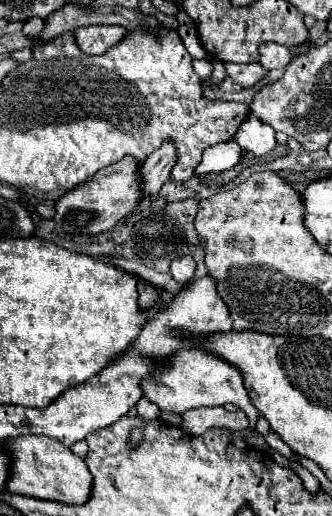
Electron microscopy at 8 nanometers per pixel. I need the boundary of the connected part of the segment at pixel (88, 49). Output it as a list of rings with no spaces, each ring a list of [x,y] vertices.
[[[86,25],[76,29],[76,43],[88,55],[102,55],[112,45],[120,43],[126,37],[124,27],[110,25]]]

